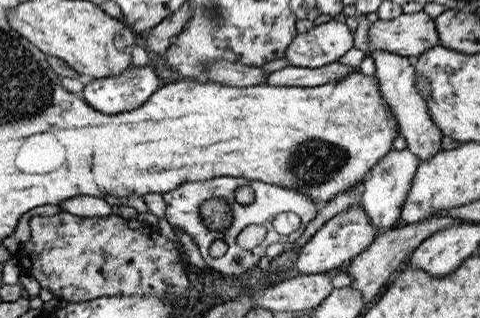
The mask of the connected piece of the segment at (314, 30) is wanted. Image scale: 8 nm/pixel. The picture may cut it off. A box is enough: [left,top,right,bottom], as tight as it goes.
[284,19,354,68]

